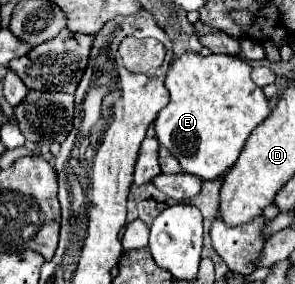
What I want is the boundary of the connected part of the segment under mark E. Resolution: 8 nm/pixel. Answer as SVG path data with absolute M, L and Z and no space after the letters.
M188 51L180 59L172 61L164 81L166 89L170 91L170 101L158 113L156 137L160 145L164 145L174 157L178 157L178 163L184 173L196 175L204 181L212 181L226 175L236 163L248 135L270 115L268 99L262 93L262 89L252 81L250 73L252 73L252 65L232 55L202 57L200 53Z

